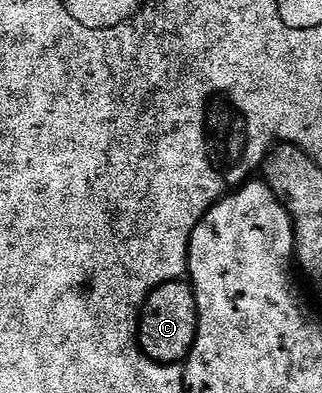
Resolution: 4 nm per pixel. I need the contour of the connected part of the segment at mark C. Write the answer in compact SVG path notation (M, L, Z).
M186 280L170 281L164 285L158 285L150 295L147 302L139 314L139 348L149 359L160 361L163 365L174 365L186 362L191 353L191 348L197 335L197 303L195 302L195 292L191 290L190 284Z

